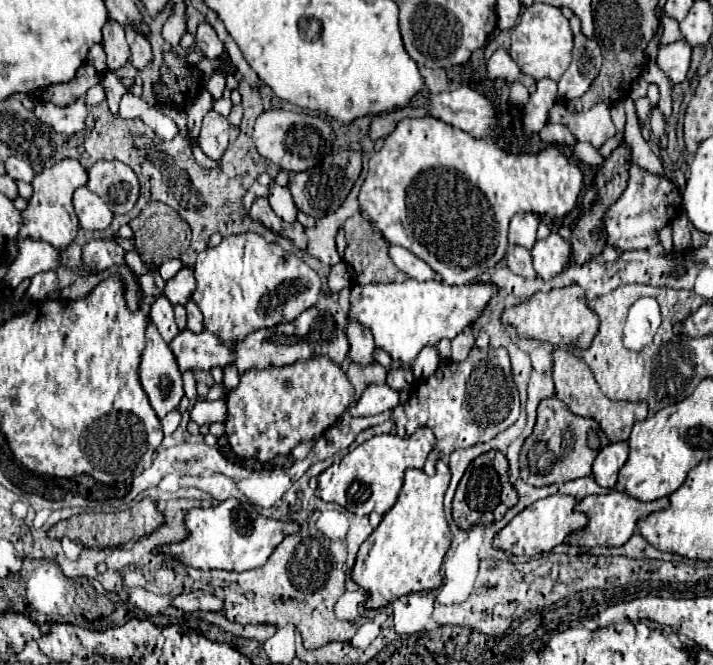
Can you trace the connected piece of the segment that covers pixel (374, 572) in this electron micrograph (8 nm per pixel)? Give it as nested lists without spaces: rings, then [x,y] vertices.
[[[438,460],[434,476],[428,476],[424,470],[404,472],[404,486],[396,504],[384,514],[380,526],[360,546],[352,570],[352,580],[368,592],[368,610],[384,608],[404,594],[434,590],[442,584],[440,568],[452,540],[442,506],[450,478],[452,472],[444,460]]]

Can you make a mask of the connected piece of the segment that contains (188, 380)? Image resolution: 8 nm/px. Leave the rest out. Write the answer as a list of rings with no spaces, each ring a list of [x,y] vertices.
[[[188,370],[184,372],[184,392],[186,392],[186,398],[188,400],[196,400],[198,394],[196,394],[196,380],[194,380],[194,374]]]

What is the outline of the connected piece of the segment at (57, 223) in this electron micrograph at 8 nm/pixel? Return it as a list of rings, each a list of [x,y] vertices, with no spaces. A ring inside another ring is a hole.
[[[64,158],[54,166],[42,170],[40,174],[36,174],[36,178],[32,180],[34,196],[28,200],[28,208],[22,212],[24,224],[20,228],[20,238],[44,240],[52,244],[56,250],[64,250],[76,238],[78,232],[78,218],[72,206],[72,194],[86,182],[88,182],[86,168],[76,158]]]

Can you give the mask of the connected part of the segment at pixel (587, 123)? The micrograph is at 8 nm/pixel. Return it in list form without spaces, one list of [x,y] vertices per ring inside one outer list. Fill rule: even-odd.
[[[560,102],[552,106],[548,122],[564,124],[578,142],[590,142],[594,148],[600,148],[608,138],[616,134],[616,128],[610,120],[610,108],[604,102],[594,104],[590,110],[570,114]]]

